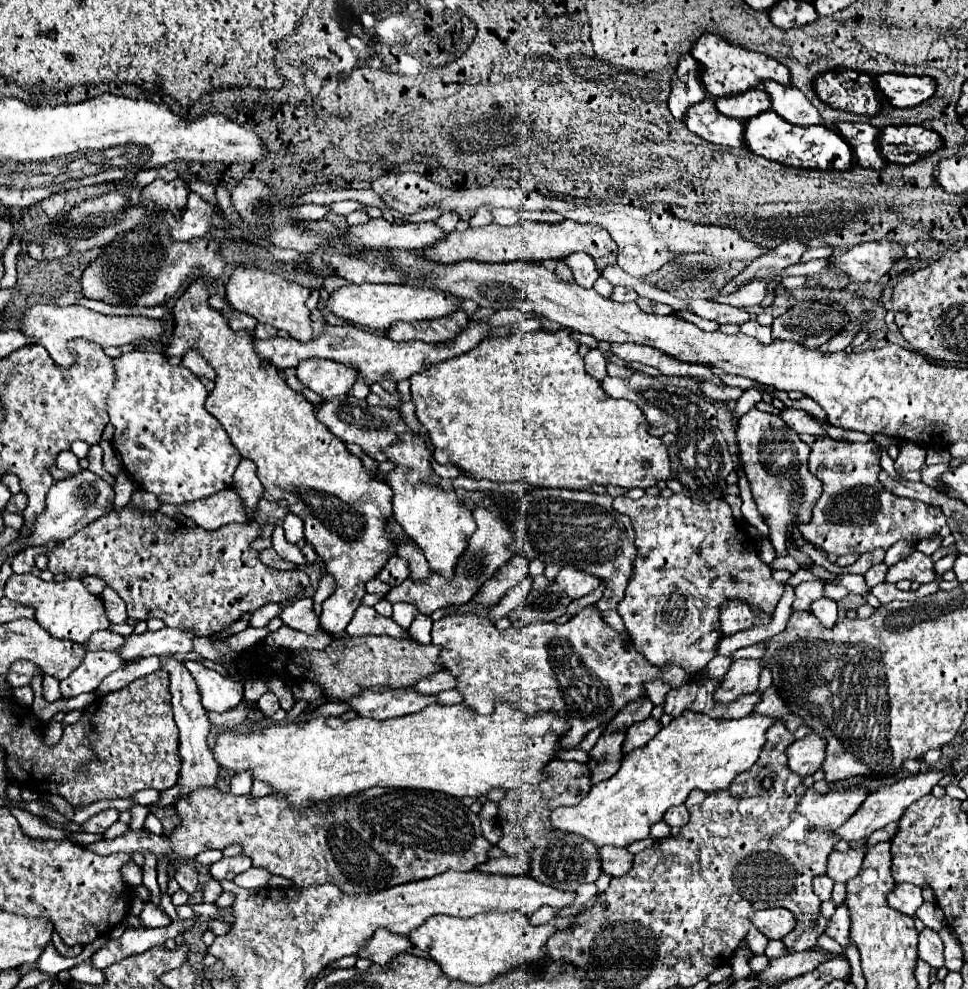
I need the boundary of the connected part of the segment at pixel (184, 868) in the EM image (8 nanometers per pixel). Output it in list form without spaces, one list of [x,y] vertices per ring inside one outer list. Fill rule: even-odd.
[[[181,865],[177,869],[177,873],[175,873],[175,879],[181,885],[181,889],[187,891],[189,895],[193,895],[197,891],[199,881],[197,881],[197,871],[195,871],[193,865]]]

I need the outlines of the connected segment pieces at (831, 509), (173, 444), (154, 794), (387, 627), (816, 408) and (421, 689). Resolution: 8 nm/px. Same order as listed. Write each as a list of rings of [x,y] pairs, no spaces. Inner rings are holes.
[[[829,435],[817,437],[811,445],[809,453],[809,469],[811,473],[823,483],[823,493],[813,507],[813,517],[811,523],[801,525],[801,533],[807,541],[813,545],[823,547],[827,553],[835,553],[837,557],[849,555],[849,553],[869,553],[875,549],[889,549],[897,541],[921,541],[922,539],[933,537],[939,533],[939,529],[945,525],[945,515],[939,507],[925,505],[917,499],[909,497],[899,497],[893,495],[891,491],[885,491],[885,487],[879,481],[881,473],[881,445],[875,441],[865,441],[865,443],[851,443],[851,441],[837,441],[831,439]]]
[[[131,351],[115,359],[117,381],[109,393],[109,417],[115,425],[113,447],[121,455],[123,469],[133,477],[135,485],[143,491],[157,495],[161,503],[183,505],[199,499],[207,499],[221,489],[233,485],[233,473],[241,461],[239,451],[231,445],[227,431],[221,423],[203,407],[209,391],[203,383],[181,365],[169,365],[161,353]]]
[[[154,789],[141,790],[132,795],[135,803],[150,806],[157,804],[160,800],[160,792]]]
[[[359,605],[351,623],[347,625],[347,633],[353,635],[391,635],[399,639],[407,639],[407,629],[399,627],[393,619],[381,617],[373,607]]]
[[[784,391],[776,392],[774,397],[780,399],[784,403],[785,407],[793,407],[804,410],[812,415],[815,415],[816,417],[821,417],[821,419],[825,421],[825,411],[817,402],[809,397],[804,397],[800,400],[792,400],[788,397],[787,392]]]
[[[437,671],[437,673],[423,677],[413,689],[423,695],[437,695],[437,693],[453,689],[453,687],[455,687],[455,677],[449,671]]]

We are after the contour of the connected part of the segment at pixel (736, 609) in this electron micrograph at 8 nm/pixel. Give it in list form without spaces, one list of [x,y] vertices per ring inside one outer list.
[[[727,599],[721,605],[719,623],[723,635],[733,635],[737,631],[751,629],[757,625],[769,625],[771,615],[761,615],[761,611],[753,611],[753,607],[749,607],[749,603],[741,599]]]

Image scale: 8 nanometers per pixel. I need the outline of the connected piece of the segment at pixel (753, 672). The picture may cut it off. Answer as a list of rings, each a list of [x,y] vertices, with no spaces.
[[[755,659],[733,661],[729,671],[721,677],[717,691],[713,693],[713,699],[717,703],[731,703],[741,695],[755,693],[759,683],[759,671],[761,671],[761,663]]]

